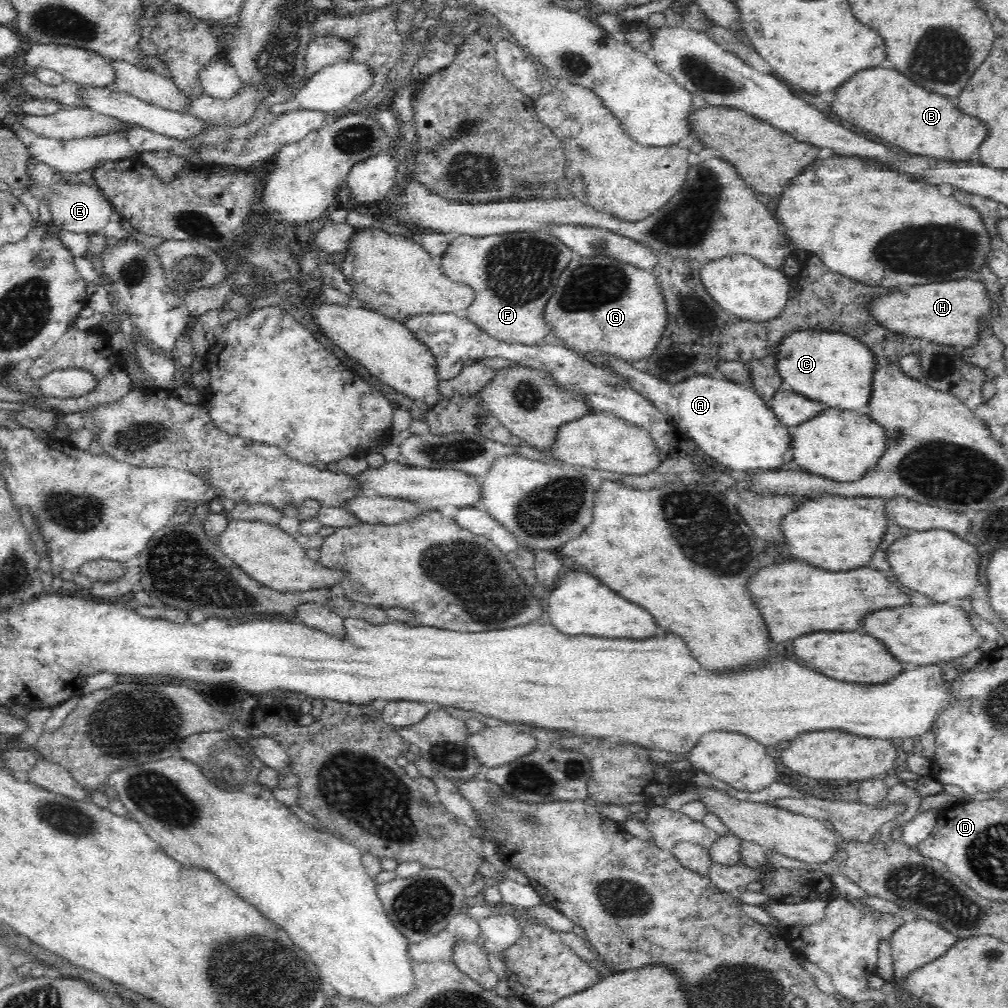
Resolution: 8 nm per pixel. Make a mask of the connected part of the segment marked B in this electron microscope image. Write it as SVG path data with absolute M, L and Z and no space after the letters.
M890 68L858 72L835 94L831 110L837 116L912 154L926 154L956 162L968 160L990 134L990 128L982 120L966 116L946 96L928 92Z

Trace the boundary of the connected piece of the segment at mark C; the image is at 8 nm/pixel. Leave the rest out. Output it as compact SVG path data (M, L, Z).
M816 329L792 332L782 340L776 356L782 380L798 394L821 402L825 409L859 412L865 411L862 408L868 409L878 360L872 349L860 339L842 333L818 332Z

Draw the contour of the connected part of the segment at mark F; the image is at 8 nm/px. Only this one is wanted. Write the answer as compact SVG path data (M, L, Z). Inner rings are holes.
M544 231L512 232L502 236L461 235L450 242L438 263L449 280L469 286L476 293L473 304L463 313L465 318L470 319L495 339L527 345L542 342L542 338L553 331L553 325L545 317L547 302L558 286L559 276L576 257L574 249Z

